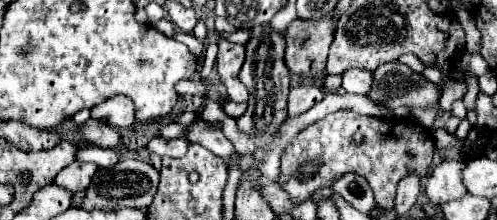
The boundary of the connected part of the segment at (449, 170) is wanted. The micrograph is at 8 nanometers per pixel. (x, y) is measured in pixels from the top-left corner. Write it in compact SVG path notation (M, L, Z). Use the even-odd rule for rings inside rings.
M444 159L432 173L426 183L426 195L432 203L446 203L466 195L466 187L462 185L462 159Z

